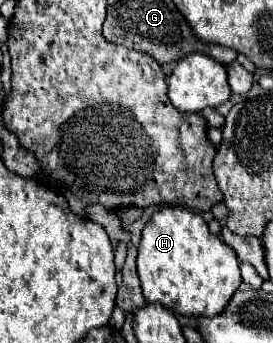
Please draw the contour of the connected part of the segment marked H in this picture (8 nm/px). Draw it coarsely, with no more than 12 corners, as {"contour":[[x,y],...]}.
{"contour":[[189,208],[143,228],[147,302],[221,314],[241,284],[237,254]]}

